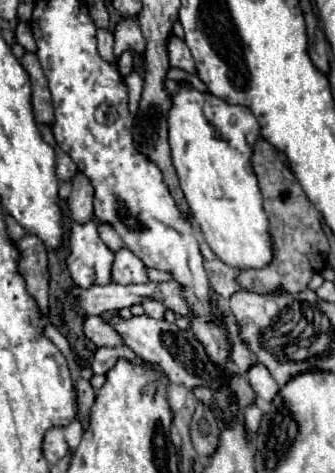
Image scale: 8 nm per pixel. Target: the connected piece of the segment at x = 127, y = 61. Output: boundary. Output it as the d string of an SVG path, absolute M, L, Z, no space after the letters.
M131 50L122 53L117 61L119 72L126 77L133 70L133 57Z

